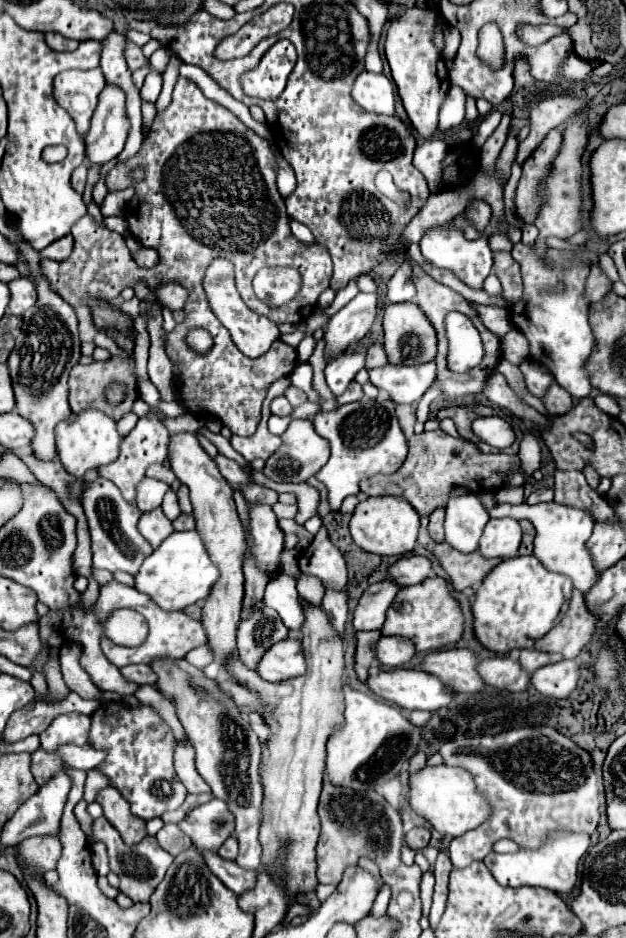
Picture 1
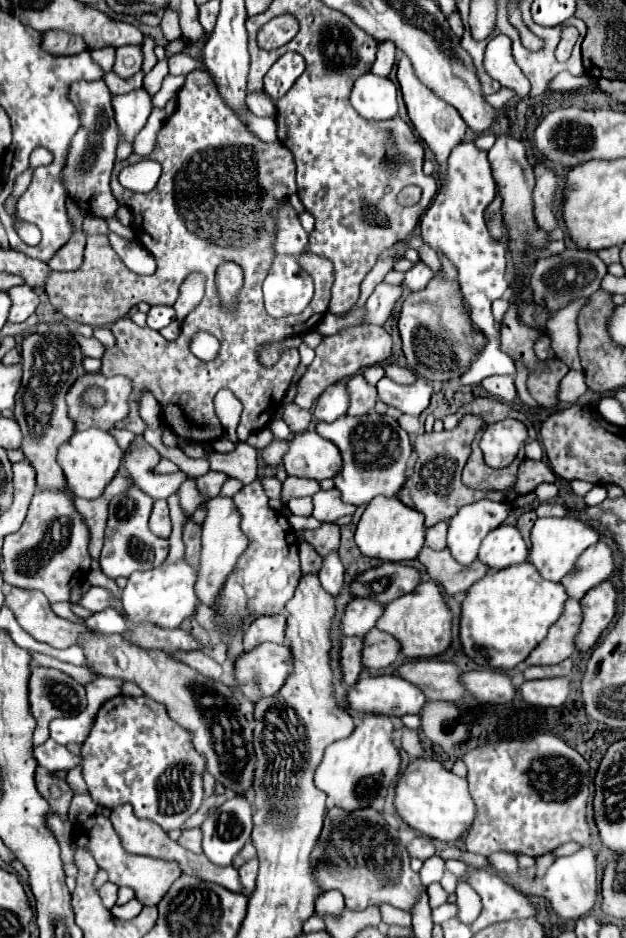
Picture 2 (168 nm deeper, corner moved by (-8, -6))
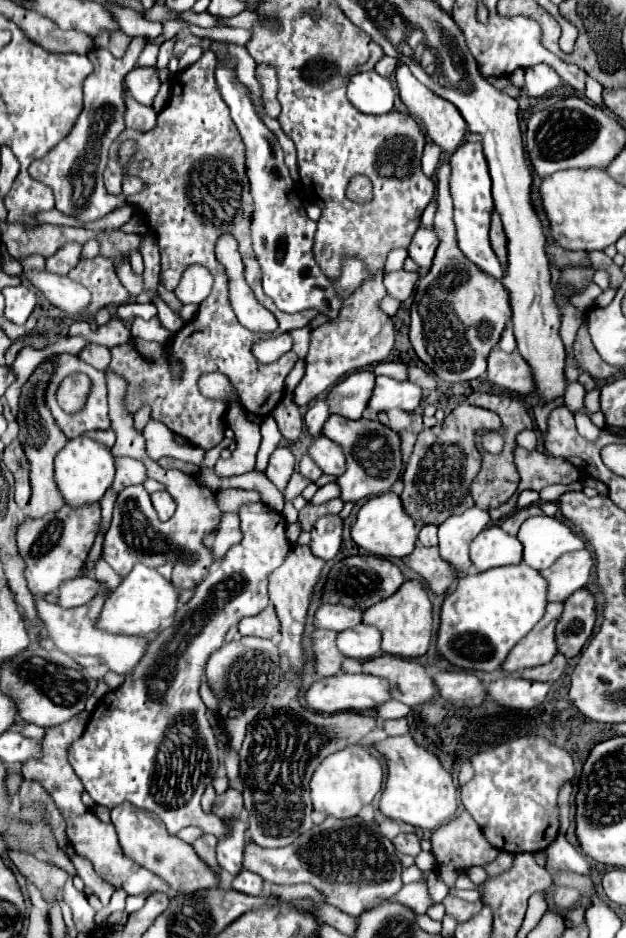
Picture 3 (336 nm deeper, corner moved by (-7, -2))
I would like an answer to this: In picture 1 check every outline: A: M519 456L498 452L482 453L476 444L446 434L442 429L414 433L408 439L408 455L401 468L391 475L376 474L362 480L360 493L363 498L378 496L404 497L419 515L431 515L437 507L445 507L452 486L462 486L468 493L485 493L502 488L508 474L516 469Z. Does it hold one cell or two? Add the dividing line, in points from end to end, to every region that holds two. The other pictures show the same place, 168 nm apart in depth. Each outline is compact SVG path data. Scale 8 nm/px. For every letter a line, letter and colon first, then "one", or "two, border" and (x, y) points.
A: one

